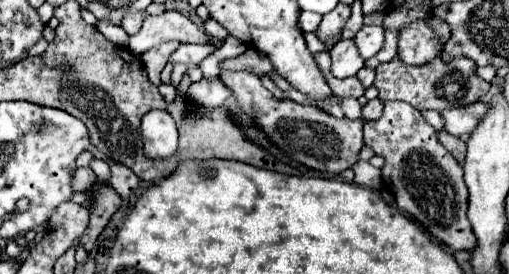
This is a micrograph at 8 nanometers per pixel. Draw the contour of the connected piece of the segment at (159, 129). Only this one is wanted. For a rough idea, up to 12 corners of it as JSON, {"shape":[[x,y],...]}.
{"shape":[[168,111],[142,117],[144,155],[168,159],[178,127]]}

